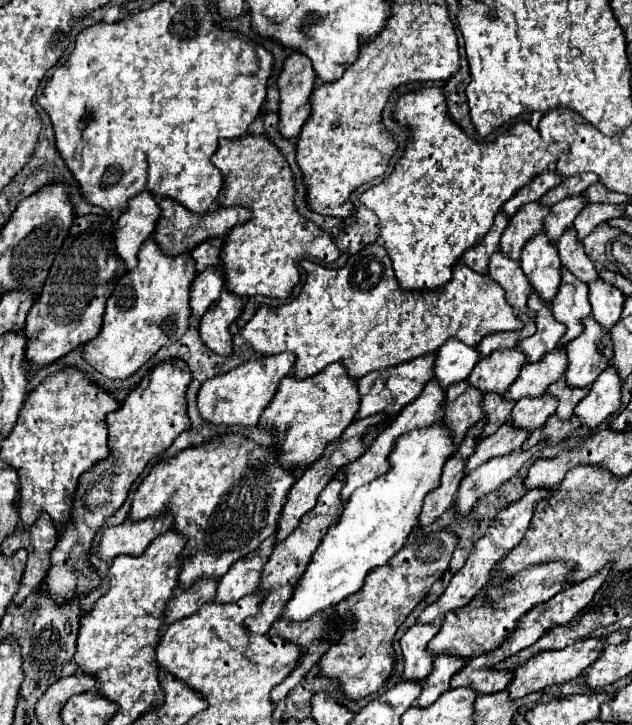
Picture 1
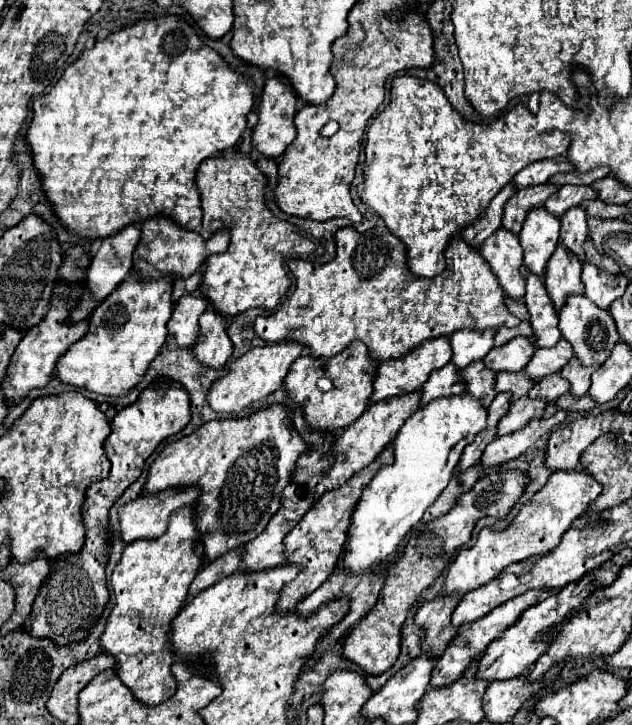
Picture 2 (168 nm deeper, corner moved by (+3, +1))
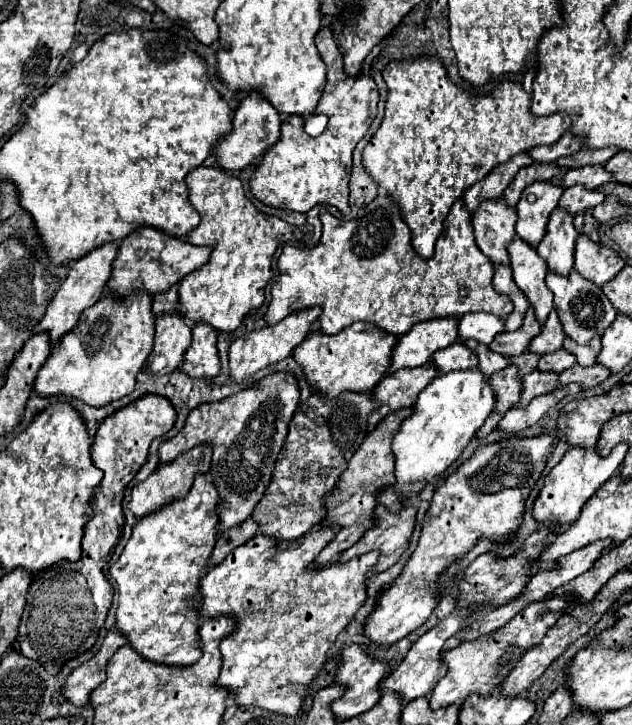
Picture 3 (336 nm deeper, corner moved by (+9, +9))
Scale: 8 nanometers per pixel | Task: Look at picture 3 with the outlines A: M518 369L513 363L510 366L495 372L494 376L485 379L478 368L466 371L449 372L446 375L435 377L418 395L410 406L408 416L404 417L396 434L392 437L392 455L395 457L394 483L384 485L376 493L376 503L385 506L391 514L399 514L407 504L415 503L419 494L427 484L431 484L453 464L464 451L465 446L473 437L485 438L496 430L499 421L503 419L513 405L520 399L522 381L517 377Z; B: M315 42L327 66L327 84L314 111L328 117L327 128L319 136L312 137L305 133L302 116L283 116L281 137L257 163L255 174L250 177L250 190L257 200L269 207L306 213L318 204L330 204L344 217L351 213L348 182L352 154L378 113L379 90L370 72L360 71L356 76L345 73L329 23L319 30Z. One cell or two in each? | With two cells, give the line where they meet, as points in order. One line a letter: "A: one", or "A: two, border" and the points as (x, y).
A: two, border (488, 379), (487, 382), (494, 394), (495, 403), (482, 425), (475, 432), (476, 436)
B: one

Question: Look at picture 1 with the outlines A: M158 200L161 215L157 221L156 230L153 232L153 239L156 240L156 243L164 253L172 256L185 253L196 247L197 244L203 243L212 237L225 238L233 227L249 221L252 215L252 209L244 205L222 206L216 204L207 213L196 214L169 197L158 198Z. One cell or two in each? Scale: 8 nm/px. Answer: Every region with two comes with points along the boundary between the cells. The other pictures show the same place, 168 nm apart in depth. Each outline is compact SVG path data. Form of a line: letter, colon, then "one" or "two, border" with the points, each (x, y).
A: one

